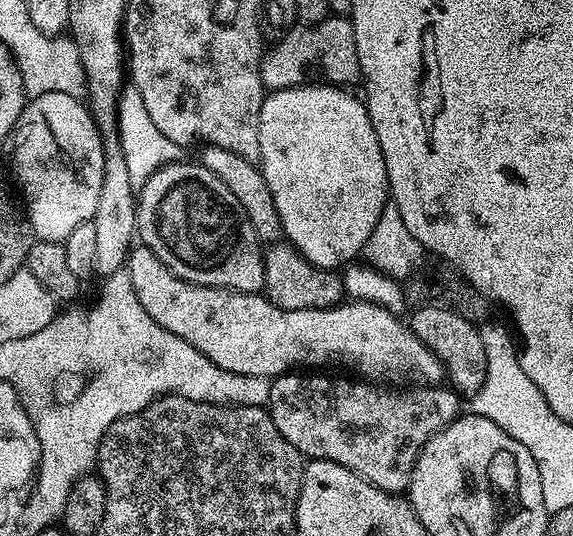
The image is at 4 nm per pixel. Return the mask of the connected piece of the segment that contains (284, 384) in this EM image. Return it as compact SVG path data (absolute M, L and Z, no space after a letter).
M292 371L284 373L283 376L274 378L271 381L271 394L267 400L267 405L269 406L269 412L273 423L277 427L277 431L281 431L281 435L285 435L285 439L289 439L289 443L293 443L293 447L297 447L297 451L303 454L304 458L317 461L332 461L349 471L353 471L357 475L361 475L361 479L373 483L373 487L377 487L381 491L396 495L402 494L410 486L411 469L415 465L413 462L407 461L407 441L387 441L387 429L383 429L383 425L367 425L367 397L351 397L351 379L341 379L341 381L338 381L335 377L315 376L319 375L300 375L298 372Z

